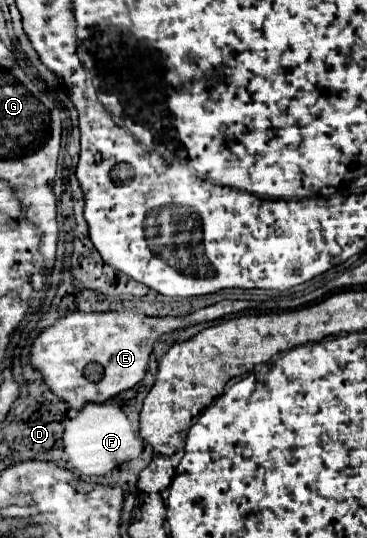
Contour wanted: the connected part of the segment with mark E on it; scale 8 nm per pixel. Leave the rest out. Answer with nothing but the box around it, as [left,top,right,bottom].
[30,300,259,410]

